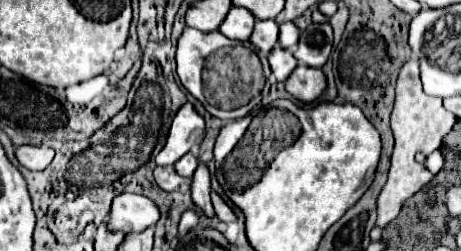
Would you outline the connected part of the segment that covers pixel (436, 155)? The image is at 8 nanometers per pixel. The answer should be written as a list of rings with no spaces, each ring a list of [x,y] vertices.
[[[435,150],[435,152],[431,152],[429,156],[427,156],[427,160],[425,160],[425,166],[433,172],[433,174],[437,174],[441,168],[443,168],[443,154],[441,154],[441,150]]]

